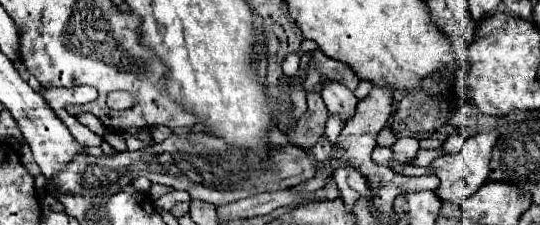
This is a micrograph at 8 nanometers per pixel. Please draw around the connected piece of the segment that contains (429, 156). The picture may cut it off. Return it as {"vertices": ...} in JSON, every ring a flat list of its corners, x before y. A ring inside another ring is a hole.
{"vertices":[[420,149,418,151,418,155,414,157,414,165,420,165,420,167,426,167,432,159,436,159,440,155,440,151,438,149,430,149,430,151,424,151,424,149]]}

